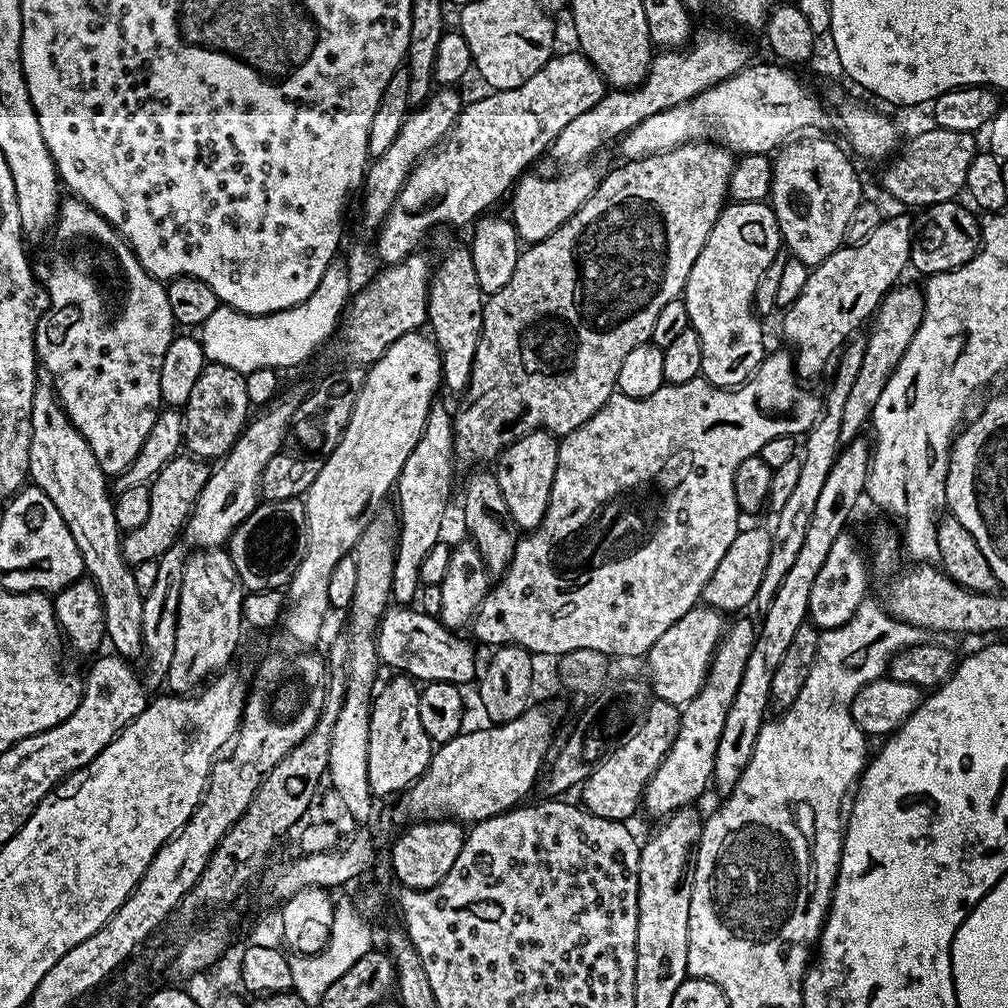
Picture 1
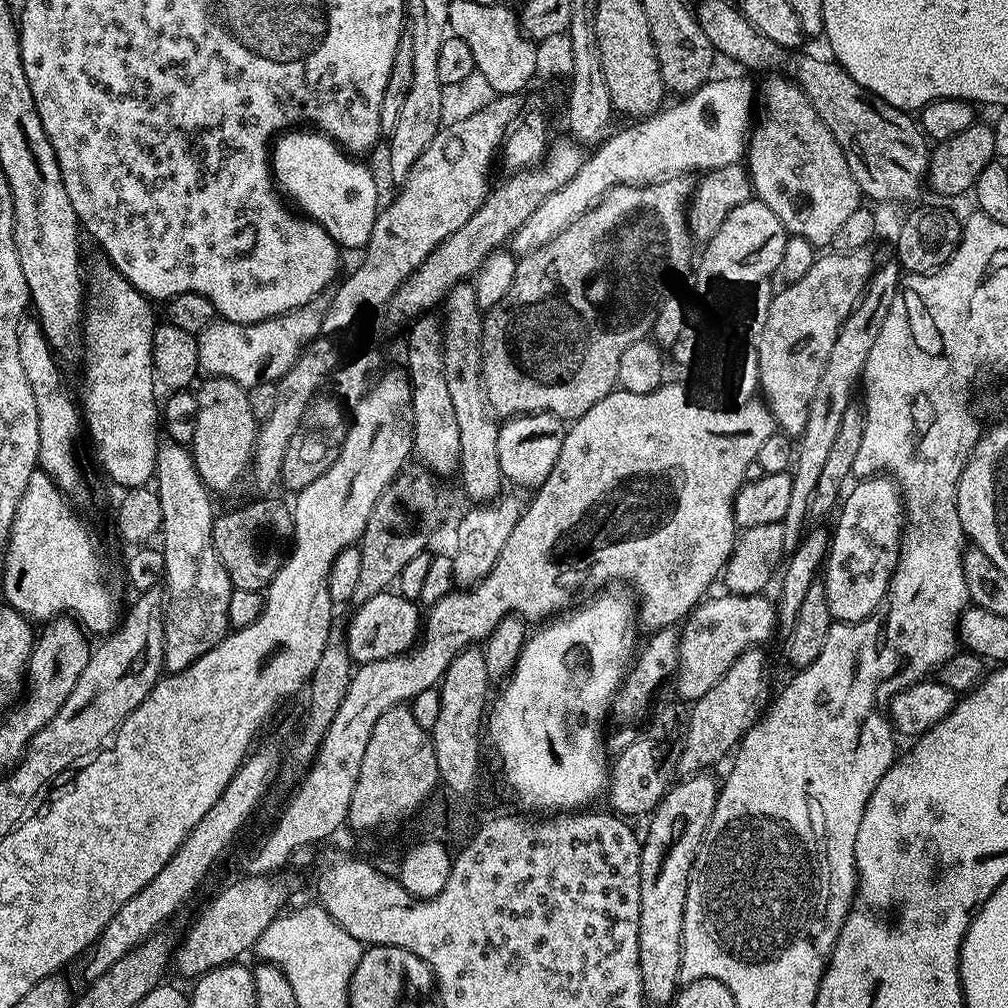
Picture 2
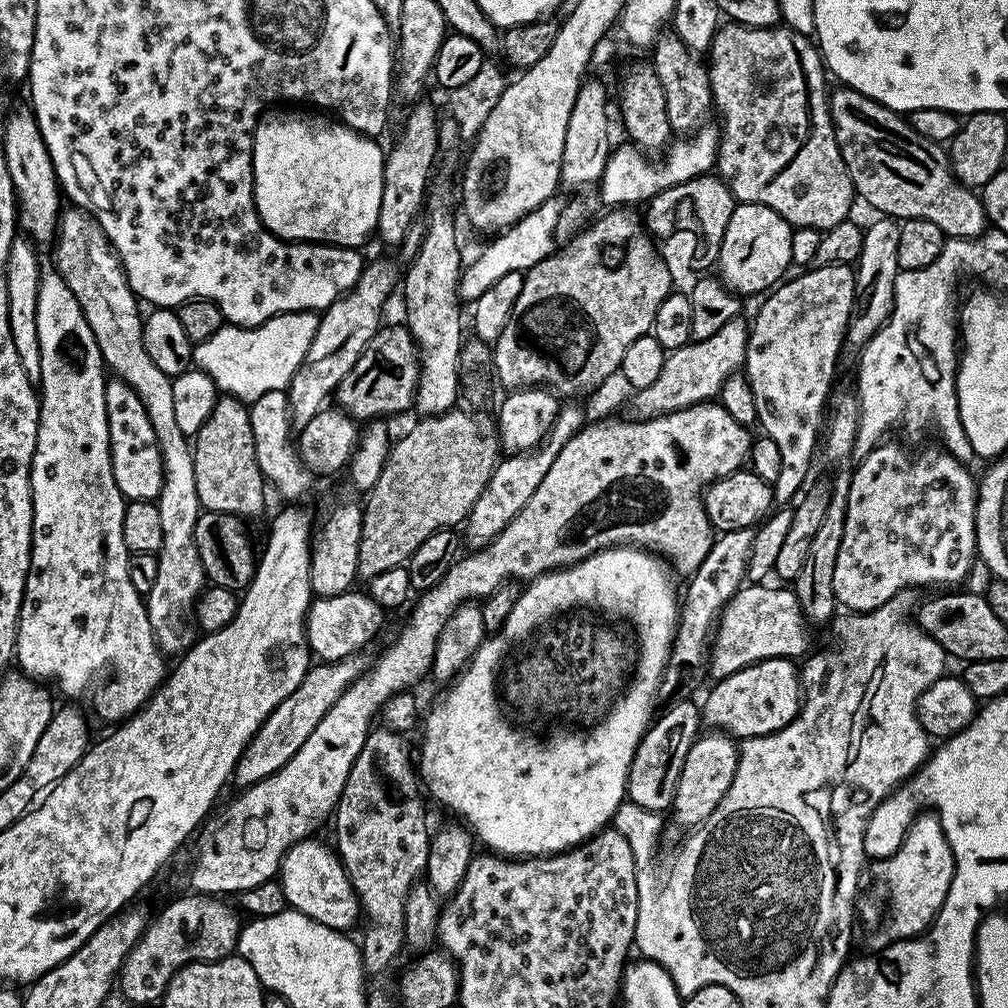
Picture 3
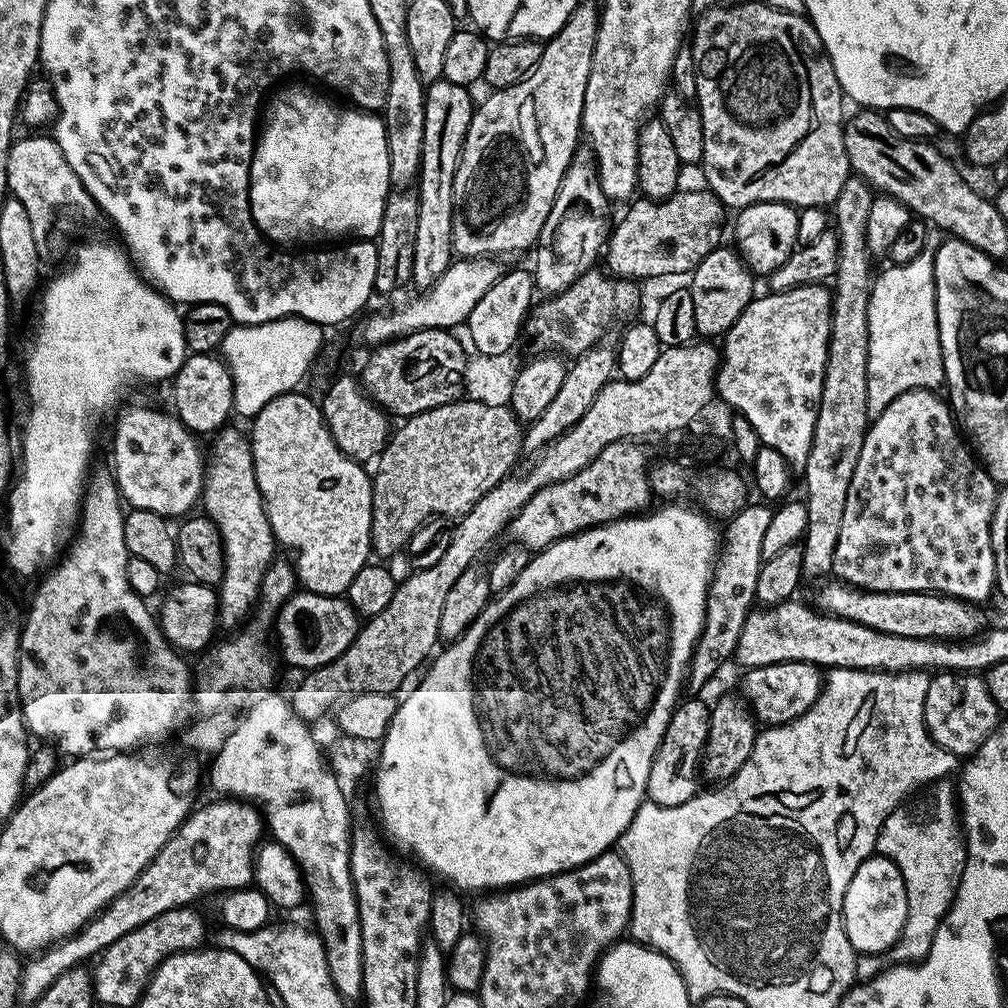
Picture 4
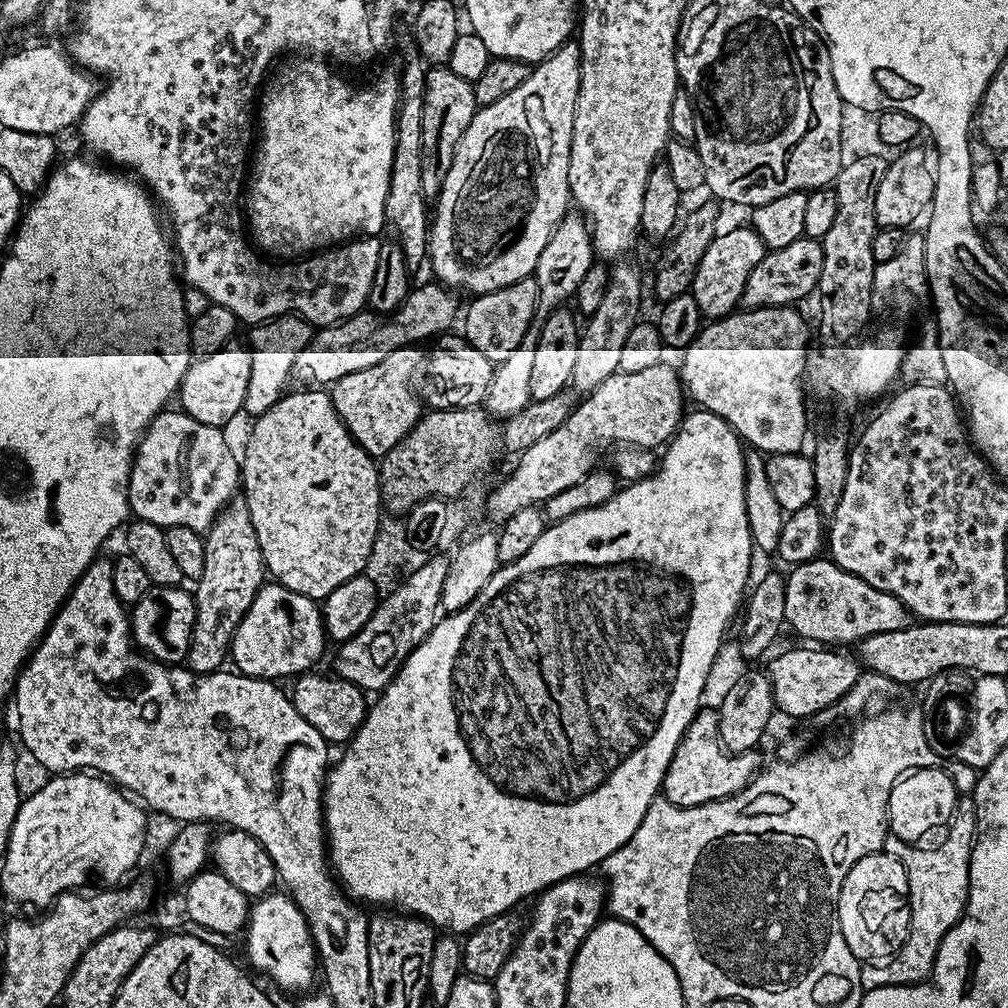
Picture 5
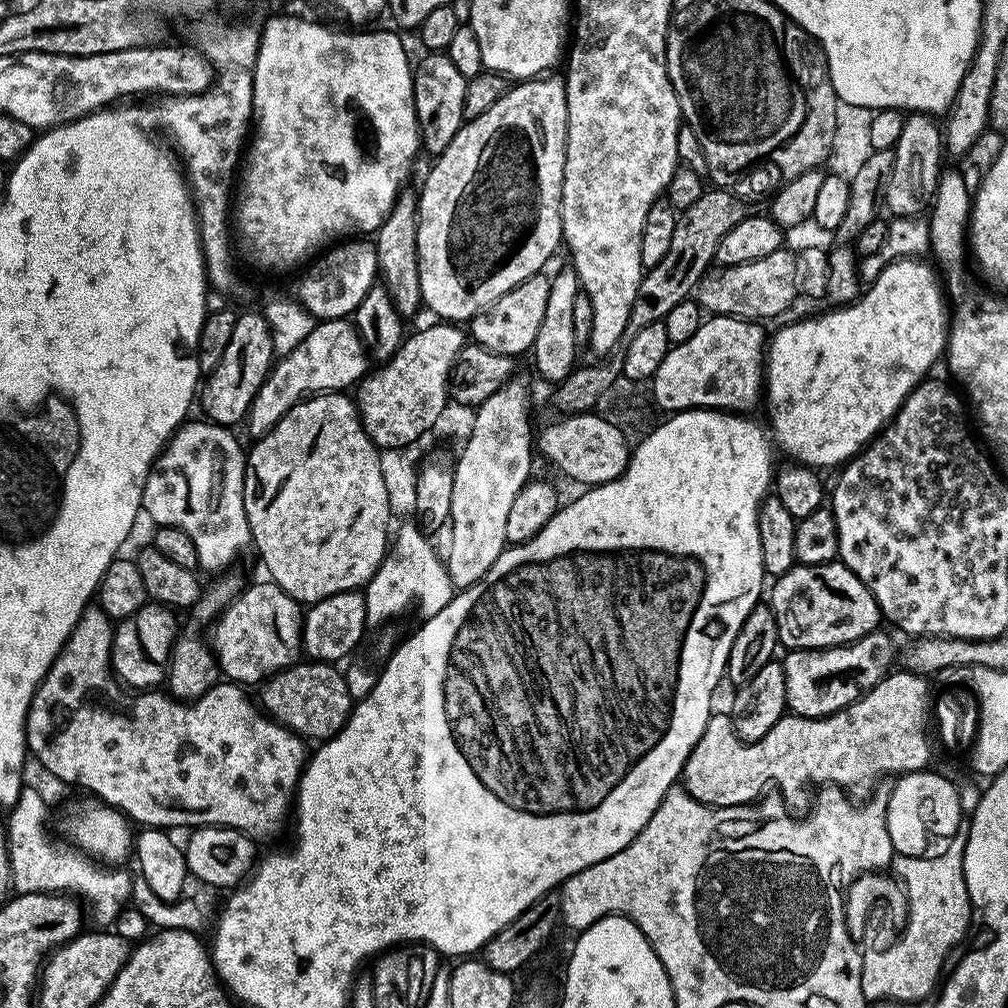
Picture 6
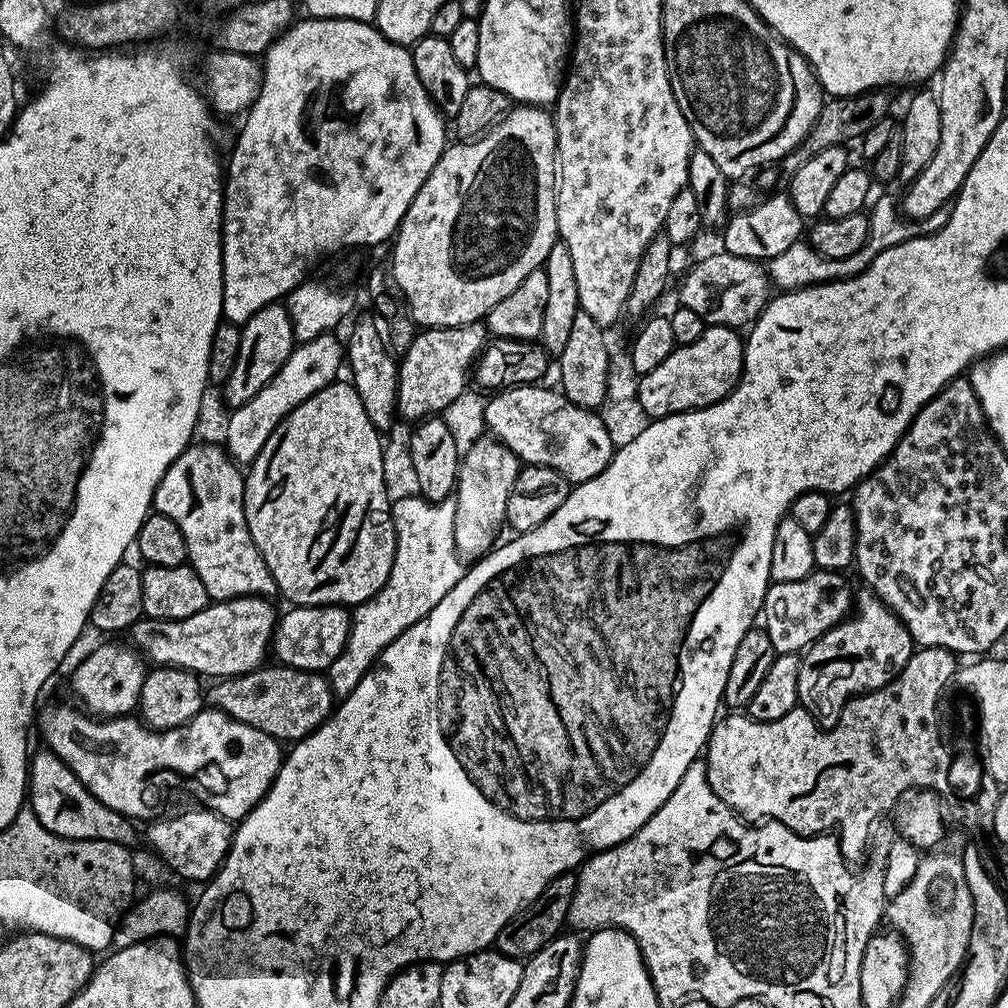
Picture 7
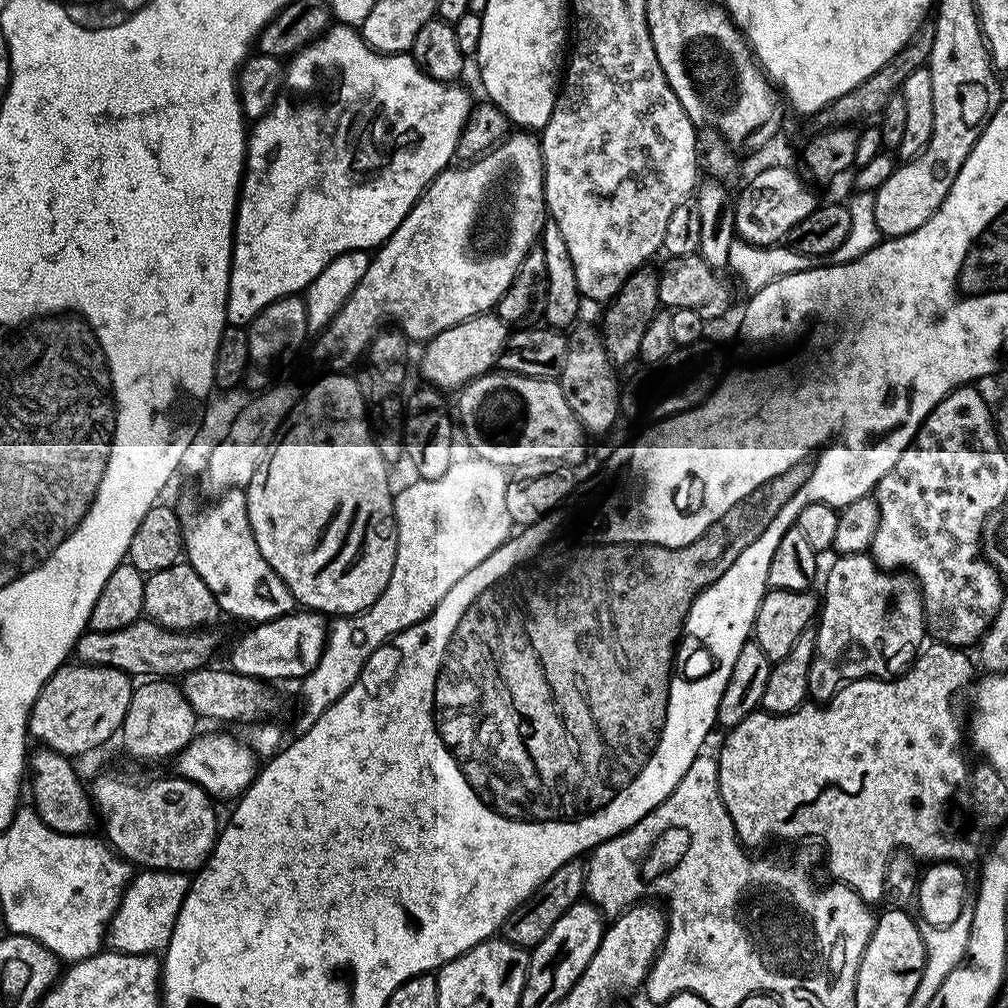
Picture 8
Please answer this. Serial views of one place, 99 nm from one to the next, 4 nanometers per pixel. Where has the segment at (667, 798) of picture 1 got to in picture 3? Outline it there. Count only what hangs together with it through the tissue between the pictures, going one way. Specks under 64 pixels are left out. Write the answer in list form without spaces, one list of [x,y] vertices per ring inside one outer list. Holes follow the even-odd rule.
[[[791,659],[763,660],[757,664],[746,666],[726,678],[715,681],[705,698],[702,700],[702,720],[709,729],[727,732],[733,738],[749,740],[752,736],[765,736],[782,730],[800,712],[802,703],[802,685],[796,668]]]

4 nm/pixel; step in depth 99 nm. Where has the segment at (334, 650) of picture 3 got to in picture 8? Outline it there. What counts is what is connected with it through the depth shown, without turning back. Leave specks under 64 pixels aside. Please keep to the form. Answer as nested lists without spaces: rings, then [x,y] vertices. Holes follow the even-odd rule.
[[[141,618],[122,630],[84,631],[76,639],[74,656],[81,664],[117,668],[133,678],[180,678],[185,672],[203,668],[211,661],[208,659],[216,648],[216,640],[210,633],[208,630],[172,632]]]

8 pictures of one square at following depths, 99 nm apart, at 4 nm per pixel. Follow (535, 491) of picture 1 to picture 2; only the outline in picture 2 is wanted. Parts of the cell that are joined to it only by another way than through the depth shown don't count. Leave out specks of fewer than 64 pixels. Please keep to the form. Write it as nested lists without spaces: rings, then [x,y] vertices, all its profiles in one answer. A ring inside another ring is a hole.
[[[532,412],[529,416],[513,416],[500,424],[498,434],[498,466],[505,481],[520,488],[535,490],[550,478],[558,454],[562,454],[562,442],[566,431],[565,421],[549,412]]]

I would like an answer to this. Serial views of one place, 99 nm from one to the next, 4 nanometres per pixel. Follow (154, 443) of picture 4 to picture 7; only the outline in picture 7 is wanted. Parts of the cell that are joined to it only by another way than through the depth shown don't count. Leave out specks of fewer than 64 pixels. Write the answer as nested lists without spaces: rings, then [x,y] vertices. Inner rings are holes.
[[[193,442],[182,454],[178,454],[178,458],[174,458],[174,462],[166,470],[166,474],[162,474],[154,490],[152,508],[166,518],[178,522],[178,530],[182,530],[182,538],[186,538],[188,564],[196,571],[198,578],[202,578],[209,601],[233,600],[239,596],[271,597],[276,592],[276,583],[258,546],[254,546],[254,538],[250,538],[250,530],[246,526],[245,473],[241,465],[237,464],[219,443],[217,444]]]

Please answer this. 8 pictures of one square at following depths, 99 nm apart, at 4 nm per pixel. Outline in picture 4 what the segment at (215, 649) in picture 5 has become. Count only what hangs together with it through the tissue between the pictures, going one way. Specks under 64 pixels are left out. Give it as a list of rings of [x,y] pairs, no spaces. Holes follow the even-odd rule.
[[[225,426],[211,437],[212,449],[206,452],[202,493],[203,515],[216,523],[220,547],[224,550],[224,573],[216,594],[216,622],[221,629],[232,628],[228,630],[239,629],[252,607],[258,604],[260,587],[278,553],[276,536],[258,490],[249,437],[232,427]]]

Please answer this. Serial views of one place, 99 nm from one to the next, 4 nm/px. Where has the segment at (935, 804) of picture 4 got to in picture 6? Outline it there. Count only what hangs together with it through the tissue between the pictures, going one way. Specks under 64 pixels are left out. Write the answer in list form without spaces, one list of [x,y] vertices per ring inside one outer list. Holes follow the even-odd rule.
[[[960,830],[947,841],[948,849],[937,856],[895,857],[894,872],[902,881],[908,900],[908,921],[896,940],[897,944],[889,943],[884,957],[877,964],[865,963],[862,970],[862,994],[865,1001],[897,1000],[900,1004],[914,1006],[920,1000],[929,999],[937,991],[948,955],[955,950],[960,939],[963,941],[969,935],[972,923],[972,903],[964,877],[967,837],[967,831]]]

